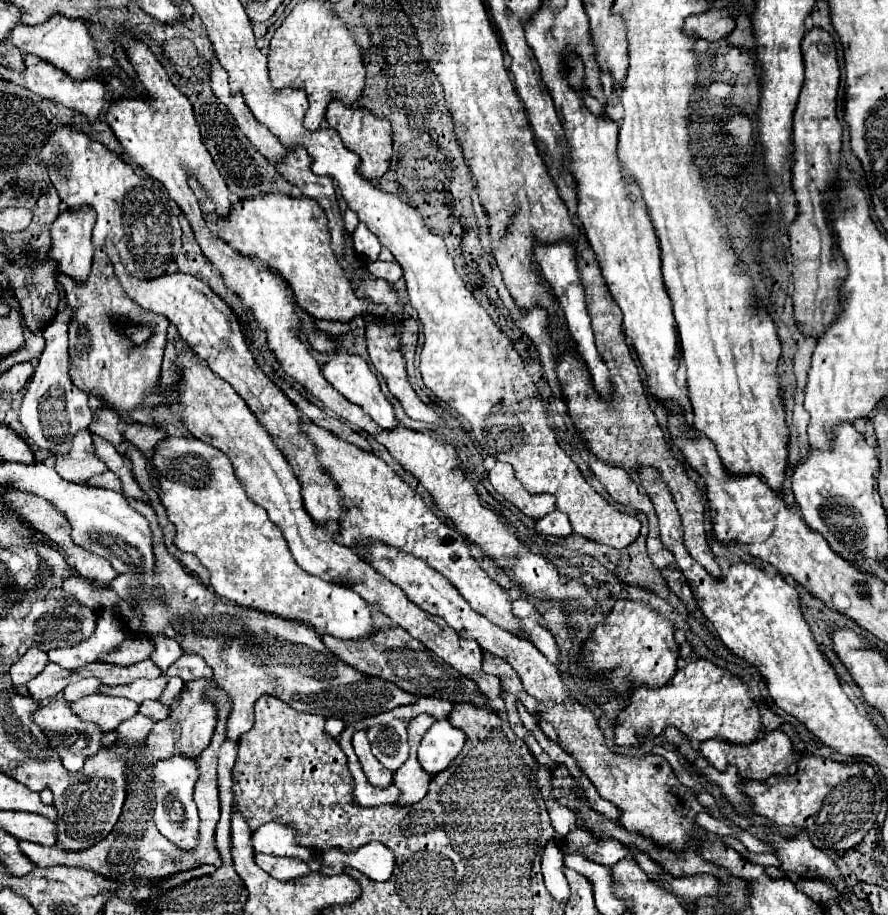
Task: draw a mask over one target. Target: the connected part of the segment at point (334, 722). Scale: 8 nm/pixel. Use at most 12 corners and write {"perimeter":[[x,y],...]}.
{"perimeter":[[329,718],[325,722],[325,732],[331,738],[339,738],[345,722],[339,718]]}

